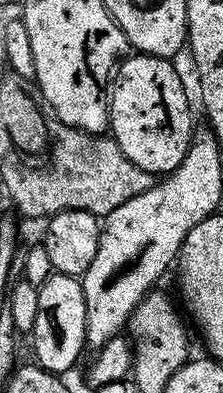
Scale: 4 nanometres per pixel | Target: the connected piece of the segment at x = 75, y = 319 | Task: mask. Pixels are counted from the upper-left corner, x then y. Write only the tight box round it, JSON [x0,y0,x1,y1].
[33,272,87,375]

